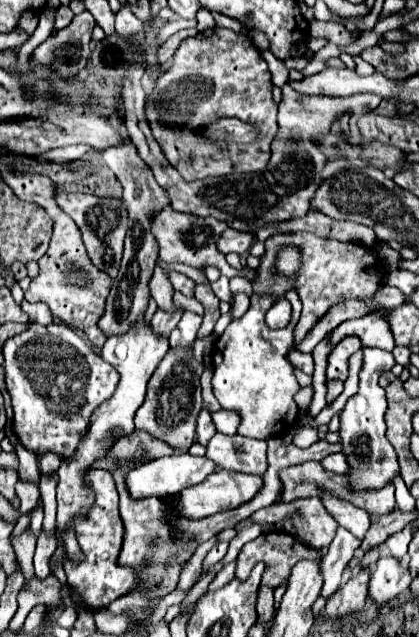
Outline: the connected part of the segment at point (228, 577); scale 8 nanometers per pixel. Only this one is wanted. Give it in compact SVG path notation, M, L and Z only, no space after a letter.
M232 561L232 563L228 563L228 565L224 565L224 569L216 575L216 579L210 583L210 587L208 587L208 591L216 591L216 589L220 589L220 587L224 587L228 581L232 581L232 577L234 577L234 573L236 573L236 561Z

